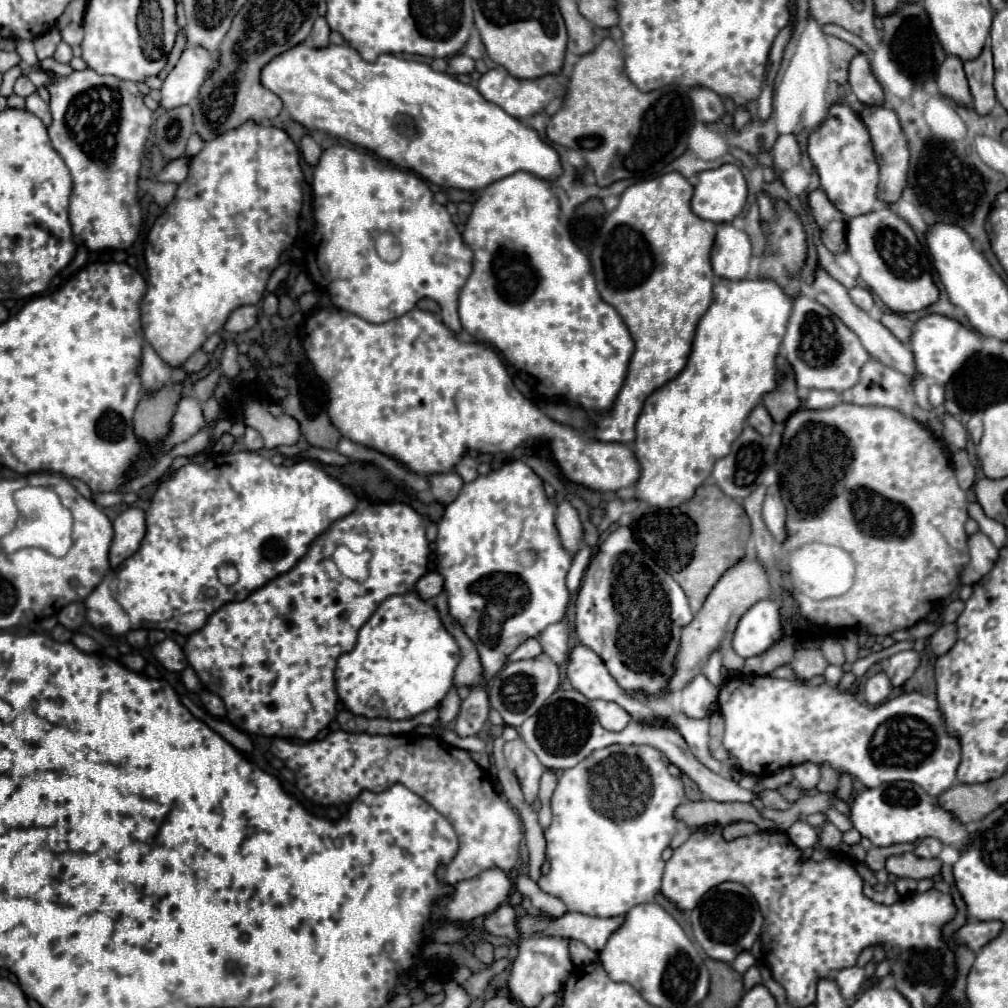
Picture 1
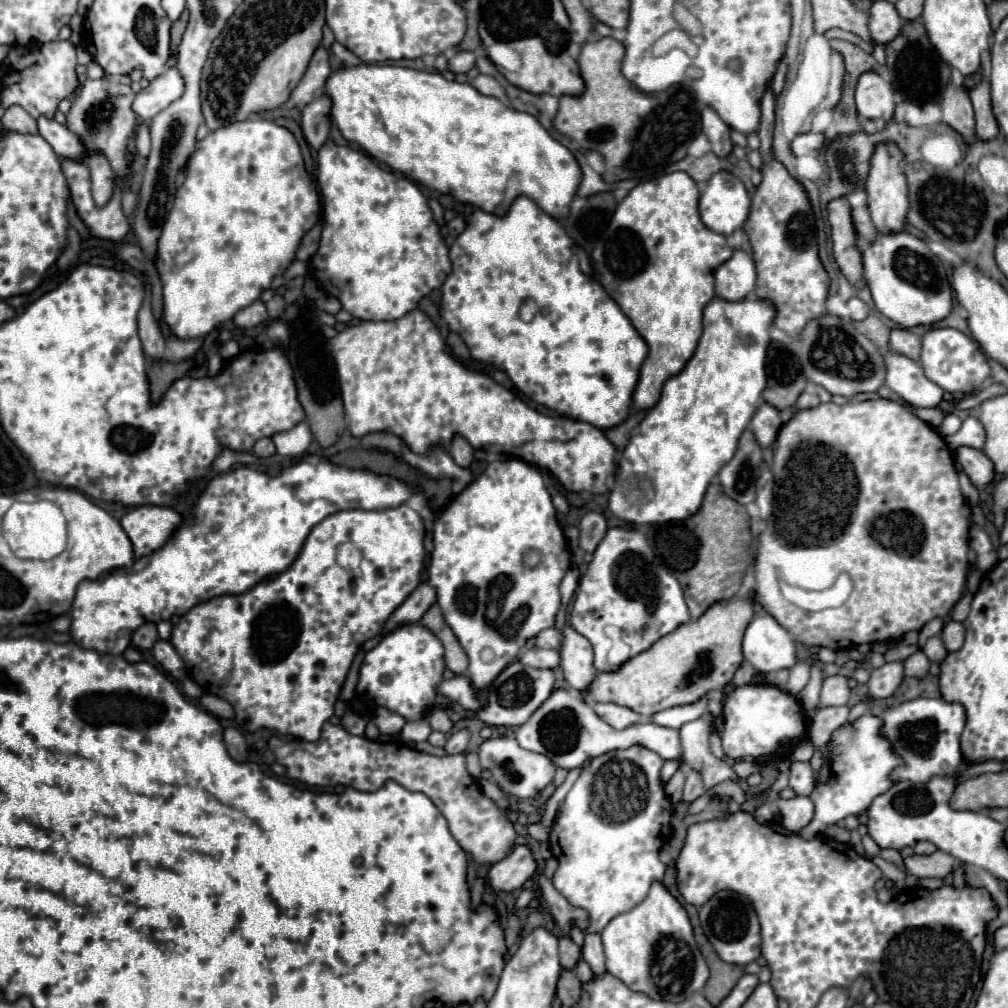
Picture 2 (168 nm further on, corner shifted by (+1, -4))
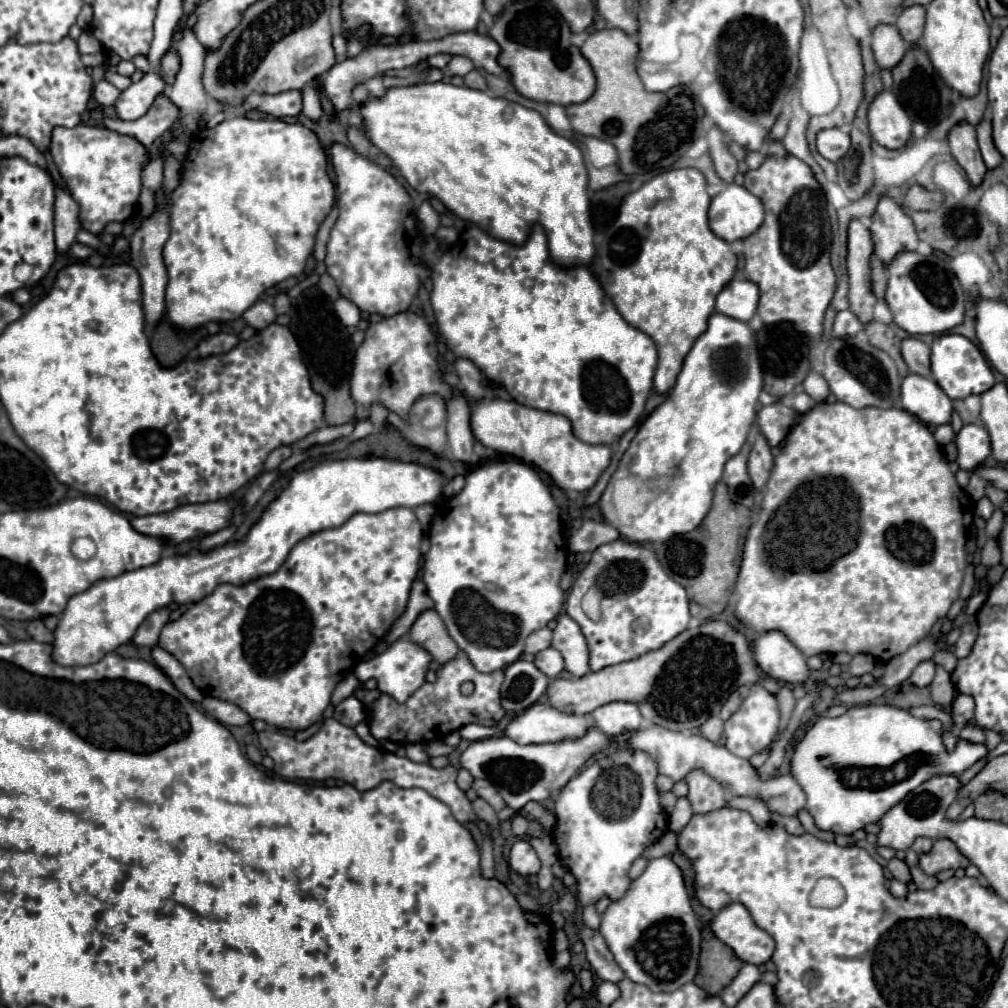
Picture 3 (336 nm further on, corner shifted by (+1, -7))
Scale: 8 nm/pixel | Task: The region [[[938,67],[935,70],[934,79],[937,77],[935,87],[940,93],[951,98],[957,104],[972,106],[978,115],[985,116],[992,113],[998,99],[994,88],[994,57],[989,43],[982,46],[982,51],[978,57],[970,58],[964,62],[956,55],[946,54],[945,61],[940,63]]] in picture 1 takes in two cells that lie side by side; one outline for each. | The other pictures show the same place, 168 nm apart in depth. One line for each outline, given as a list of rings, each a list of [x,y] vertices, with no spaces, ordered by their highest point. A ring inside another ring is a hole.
[[[989,43],[982,46],[978,57],[964,61],[964,73],[972,97],[972,108],[981,116],[992,113],[998,99],[994,88],[994,57]]]
[[[946,54],[945,61],[935,70],[938,91],[957,104],[972,106],[969,84],[964,73],[964,62],[956,55]]]

